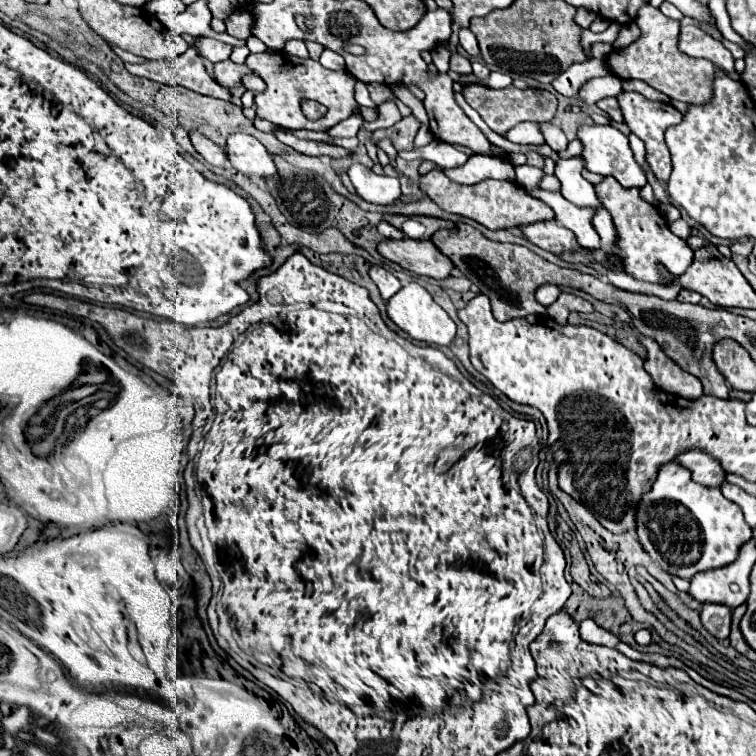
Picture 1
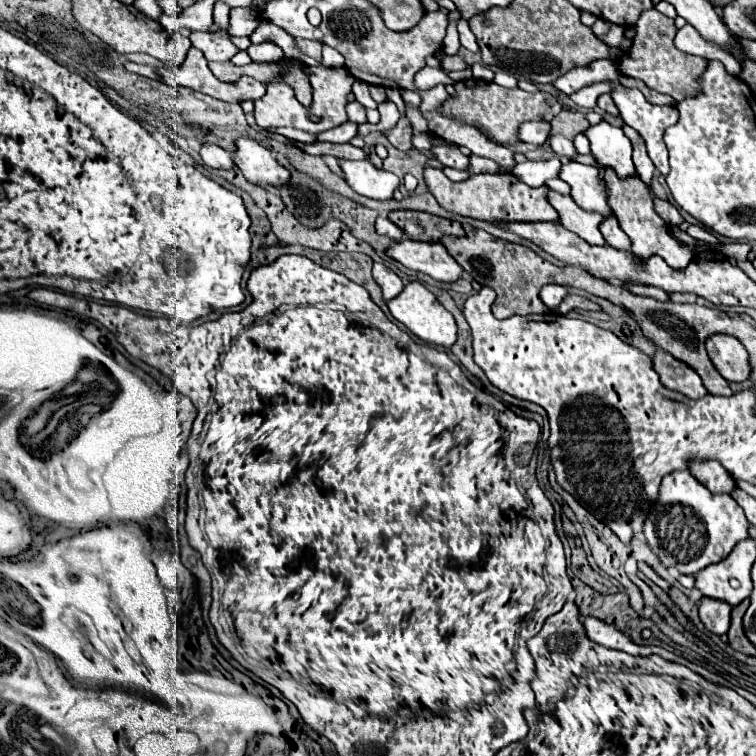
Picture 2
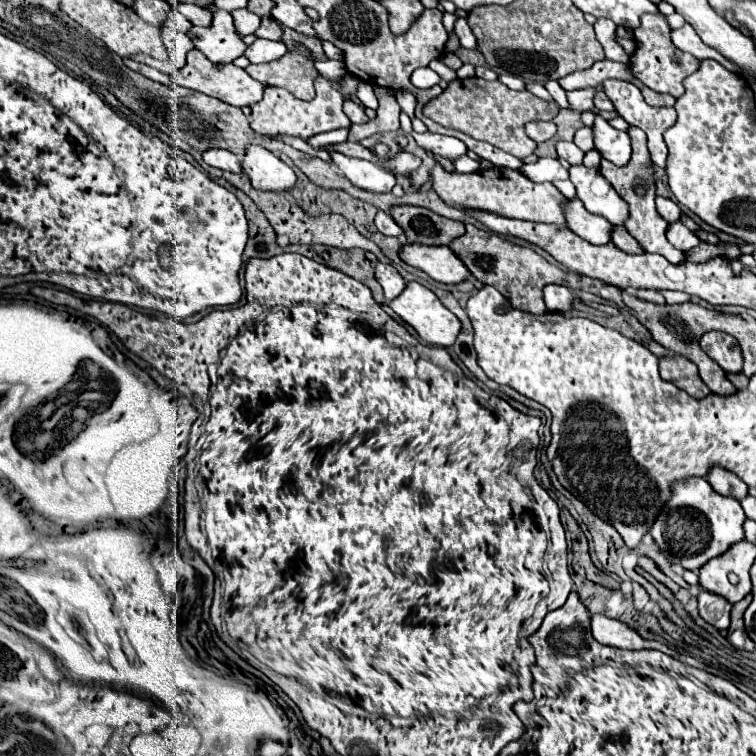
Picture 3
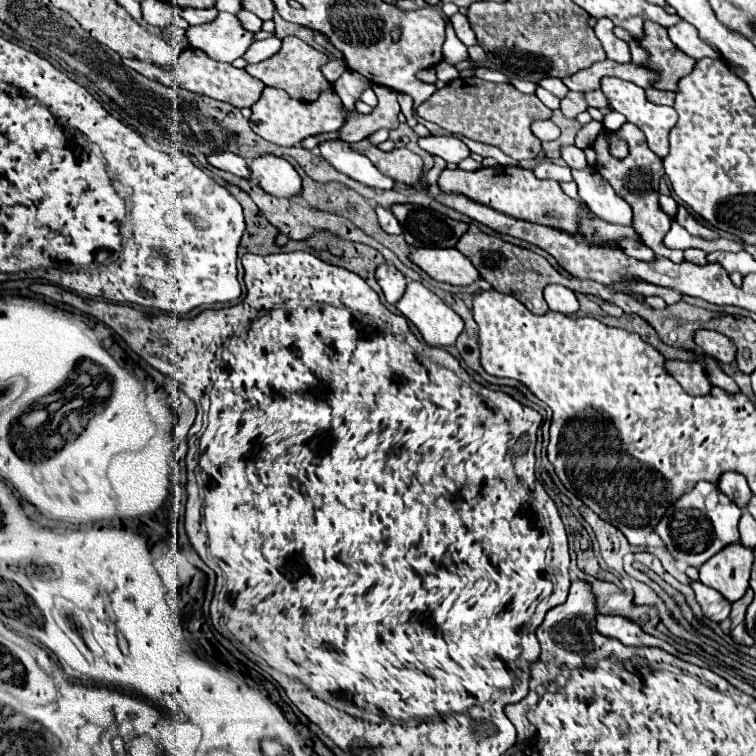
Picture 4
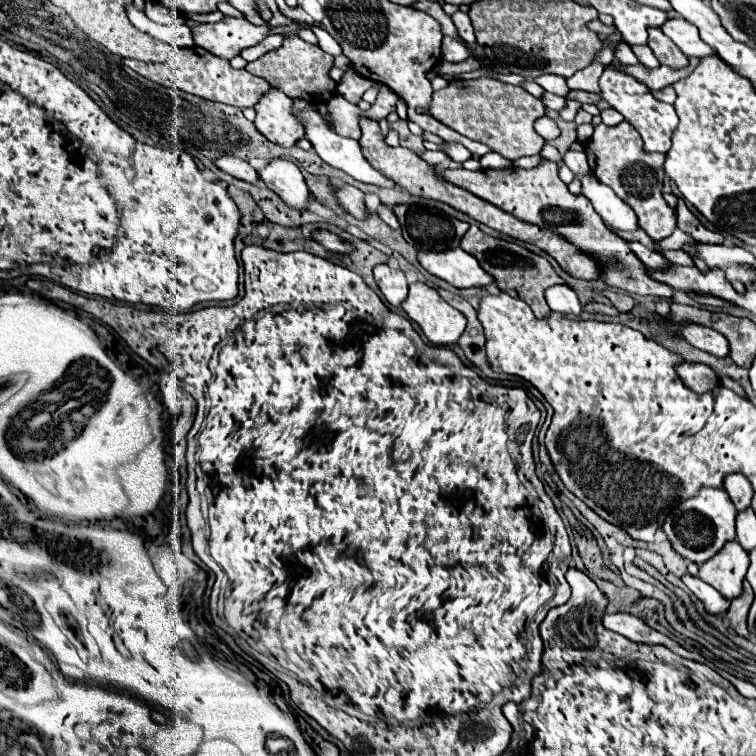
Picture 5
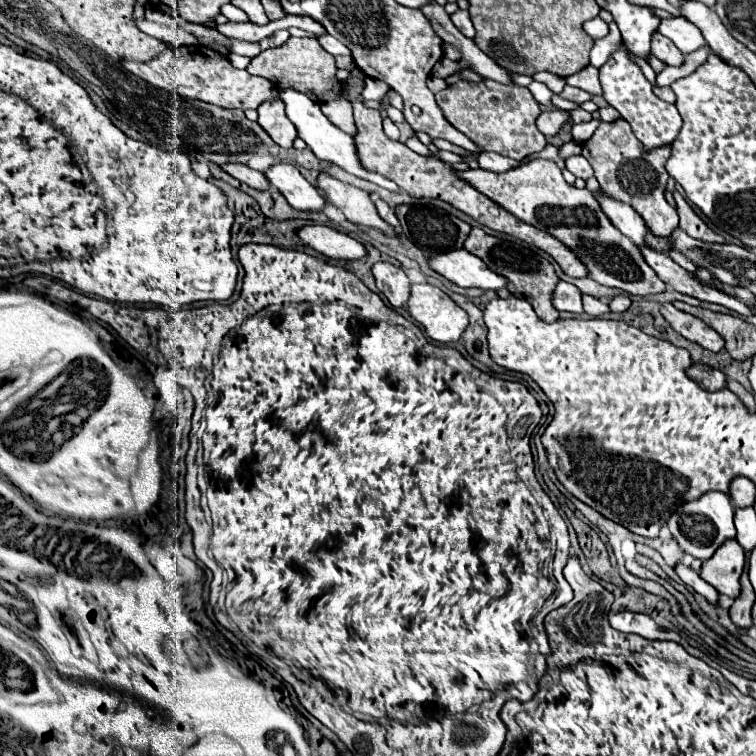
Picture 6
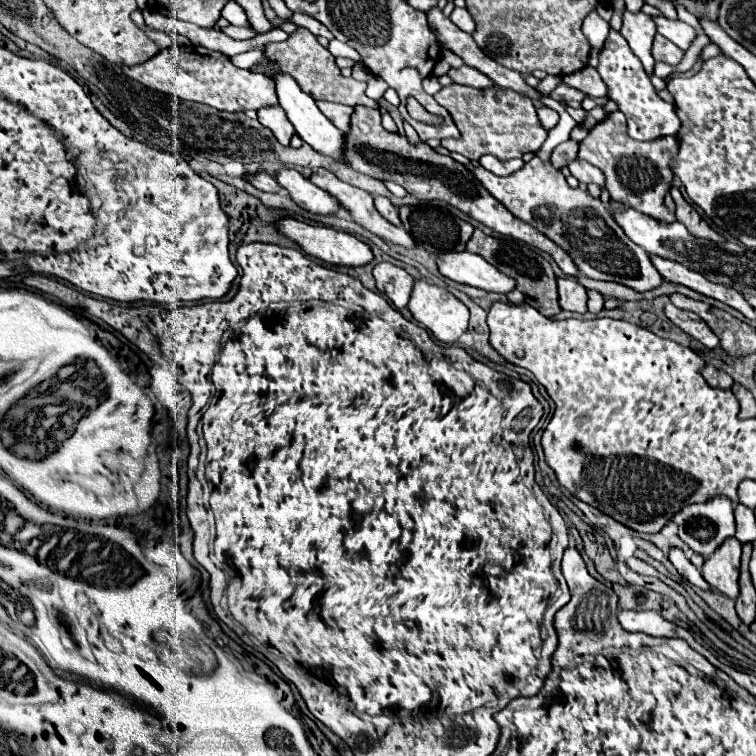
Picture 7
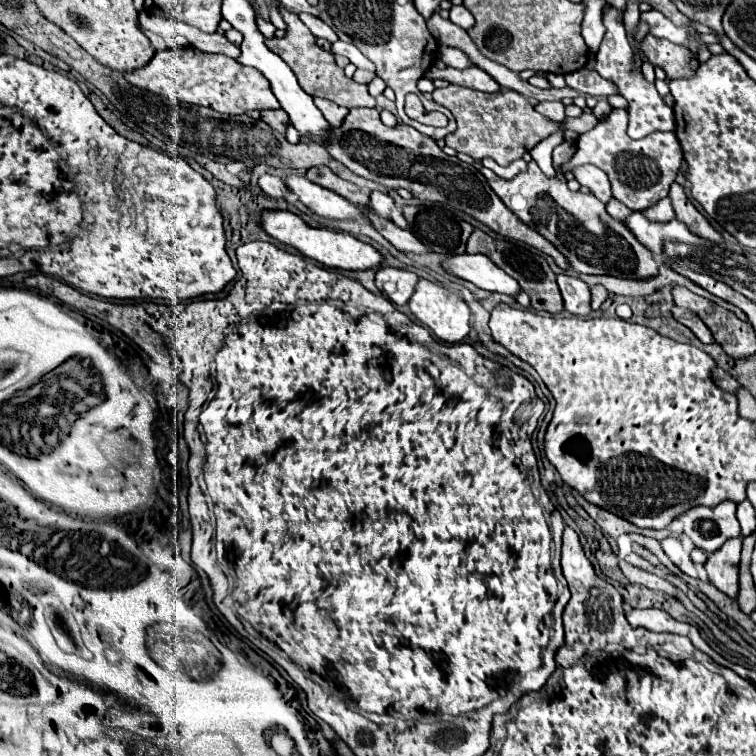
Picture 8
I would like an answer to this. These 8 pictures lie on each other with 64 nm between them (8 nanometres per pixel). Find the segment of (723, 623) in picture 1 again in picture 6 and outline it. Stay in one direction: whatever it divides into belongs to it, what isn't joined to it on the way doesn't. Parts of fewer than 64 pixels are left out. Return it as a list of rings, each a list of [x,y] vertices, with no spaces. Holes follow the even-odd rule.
[[[678,562],[678,564],[676,564],[676,574],[680,576],[680,580],[682,580],[686,586],[690,586],[692,590],[696,590],[696,592],[702,594],[704,598],[708,598],[708,602],[712,602],[712,604],[718,602],[718,592],[716,592],[708,582],[704,582],[704,580],[700,578],[700,574],[694,572],[690,566],[686,566],[684,562]]]

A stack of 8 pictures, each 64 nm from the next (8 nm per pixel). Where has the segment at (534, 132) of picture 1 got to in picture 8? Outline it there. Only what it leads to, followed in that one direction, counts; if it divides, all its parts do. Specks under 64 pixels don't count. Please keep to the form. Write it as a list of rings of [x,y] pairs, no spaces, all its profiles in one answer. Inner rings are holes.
[[[538,102],[536,104],[536,110],[540,114],[544,114],[546,118],[550,120],[556,120],[556,122],[562,122],[566,118],[564,114],[564,104],[562,102]]]

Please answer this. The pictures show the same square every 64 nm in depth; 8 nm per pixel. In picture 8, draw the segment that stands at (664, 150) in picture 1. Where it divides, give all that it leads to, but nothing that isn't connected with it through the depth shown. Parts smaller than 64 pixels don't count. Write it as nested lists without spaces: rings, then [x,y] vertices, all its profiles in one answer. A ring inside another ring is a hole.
[[[608,4],[608,10],[602,14],[606,34],[604,34],[604,40],[602,40],[600,50],[596,54],[596,72],[602,78],[612,80],[618,86],[618,94],[628,100],[628,104],[630,104],[630,108],[628,108],[628,114],[630,114],[628,136],[630,138],[644,138],[654,130],[676,130],[676,118],[674,118],[672,108],[664,104],[664,100],[658,96],[656,88],[654,88],[654,84],[644,82],[642,72],[632,70],[632,48],[626,40],[622,14],[624,14],[622,10],[618,10],[610,4]]]

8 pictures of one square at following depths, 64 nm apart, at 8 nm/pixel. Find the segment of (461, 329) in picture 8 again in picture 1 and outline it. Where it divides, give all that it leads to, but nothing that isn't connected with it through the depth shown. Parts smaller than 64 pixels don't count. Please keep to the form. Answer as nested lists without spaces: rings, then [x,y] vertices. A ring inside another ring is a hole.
[[[410,282],[410,284],[402,286],[402,290],[388,300],[386,312],[388,312],[390,320],[394,324],[398,324],[414,340],[422,340],[426,344],[436,344],[436,346],[450,346],[456,336],[454,320],[446,314],[446,310],[442,306],[438,306],[434,302],[430,292],[426,288],[422,288],[418,282]]]

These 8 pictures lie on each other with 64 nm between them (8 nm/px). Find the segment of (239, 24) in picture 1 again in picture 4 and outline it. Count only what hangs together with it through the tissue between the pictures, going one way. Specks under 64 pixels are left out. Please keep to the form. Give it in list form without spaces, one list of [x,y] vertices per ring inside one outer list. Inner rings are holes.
[[[242,8],[242,10],[238,12],[238,16],[240,16],[240,22],[242,22],[242,26],[244,26],[244,28],[247,30],[256,33],[258,30],[260,30],[260,28],[262,28],[262,20],[260,20],[256,14],[252,14],[250,10]]]

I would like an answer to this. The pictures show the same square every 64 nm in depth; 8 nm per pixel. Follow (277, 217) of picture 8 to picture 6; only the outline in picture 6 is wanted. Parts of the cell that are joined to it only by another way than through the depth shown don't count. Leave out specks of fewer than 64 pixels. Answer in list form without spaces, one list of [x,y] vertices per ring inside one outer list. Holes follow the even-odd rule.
[[[302,226],[296,230],[298,238],[304,242],[304,246],[316,250],[318,254],[330,258],[330,260],[362,260],[368,256],[366,248],[352,238],[350,234],[338,232],[330,226]]]

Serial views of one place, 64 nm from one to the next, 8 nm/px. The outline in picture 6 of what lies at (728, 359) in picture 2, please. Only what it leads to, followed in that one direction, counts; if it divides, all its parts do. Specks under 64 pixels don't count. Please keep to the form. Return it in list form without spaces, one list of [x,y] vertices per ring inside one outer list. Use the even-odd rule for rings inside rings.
[[[662,304],[660,312],[664,314],[664,318],[670,322],[670,326],[680,332],[684,338],[700,344],[702,348],[710,350],[710,352],[720,352],[724,348],[724,340],[720,338],[720,334],[716,334],[708,324],[704,324],[700,318],[680,312],[674,308],[674,304]]]

